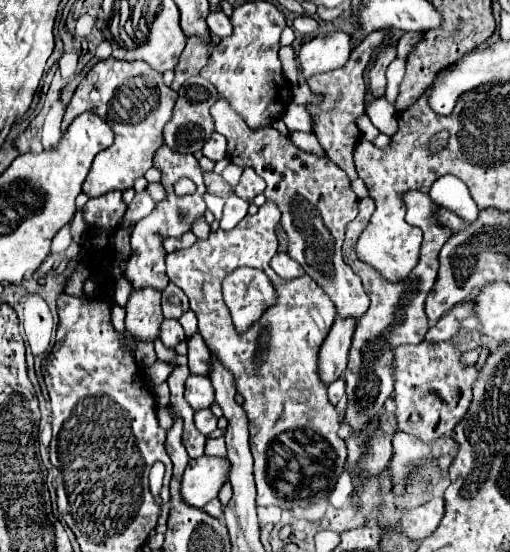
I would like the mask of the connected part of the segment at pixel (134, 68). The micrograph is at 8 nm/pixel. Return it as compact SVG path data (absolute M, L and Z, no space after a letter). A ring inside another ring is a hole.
M106 58L106 60L98 62L86 74L86 78L78 84L78 88L66 108L66 114L62 120L62 132L68 130L68 124L76 116L80 116L84 112L94 112L96 116L100 116L102 120L106 120L110 124L110 128L114 130L114 136L116 136L114 144L94 158L94 164L82 184L82 190L90 198L102 196L110 190L124 192L124 190L132 188L134 182L138 178L142 178L148 168L152 168L152 156L158 150L158 146L164 142L162 130L164 130L166 122L172 118L176 96L178 94L164 84L162 74L148 68L148 64L144 64L144 62L126 62L126 60L118 60L118 58ZM128 90L132 94L136 94L136 100L140 102L144 116L138 116L138 110L136 110L132 98L128 96Z

